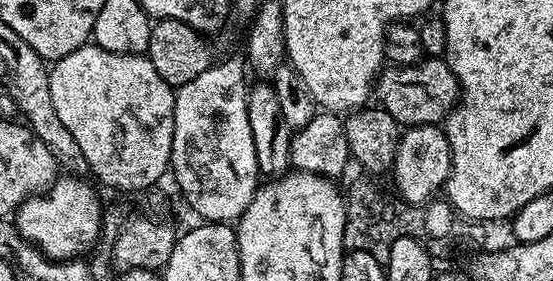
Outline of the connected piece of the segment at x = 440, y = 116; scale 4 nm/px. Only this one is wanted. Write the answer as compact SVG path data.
M426 57L416 66L390 65L382 69L375 83L375 98L378 98L380 109L387 111L402 128L444 123L457 105L460 93L455 72L451 72L444 57Z

